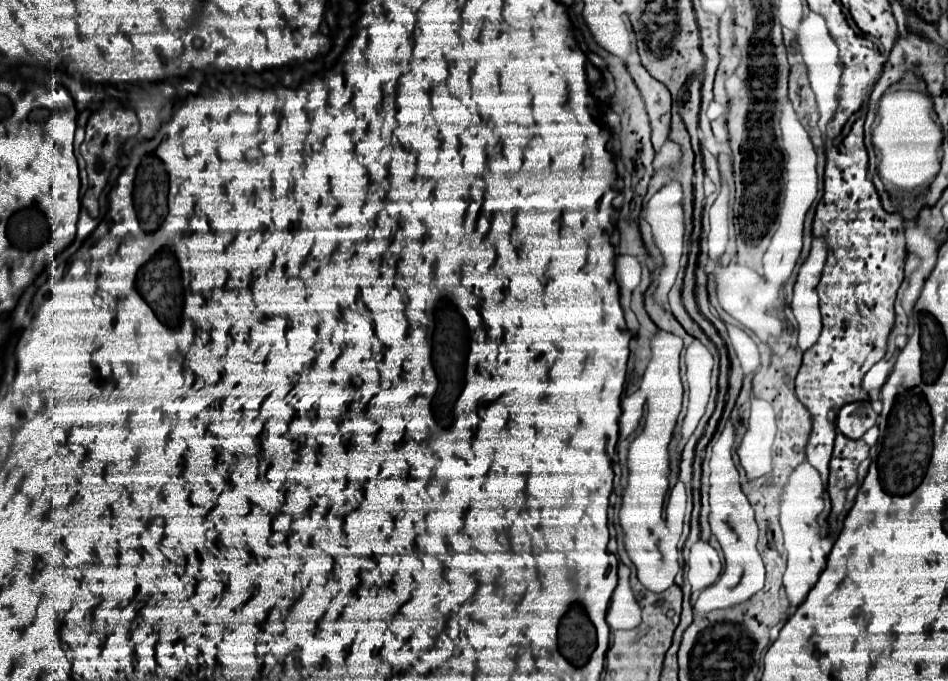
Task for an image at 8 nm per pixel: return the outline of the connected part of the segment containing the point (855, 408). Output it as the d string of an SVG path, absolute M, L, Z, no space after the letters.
M851 402L845 404L837 414L837 428L843 436L859 440L877 420L877 414L871 410L869 402Z

